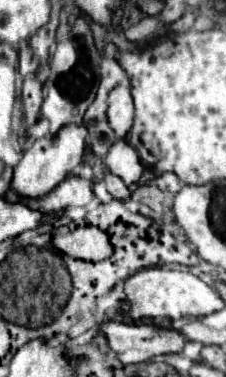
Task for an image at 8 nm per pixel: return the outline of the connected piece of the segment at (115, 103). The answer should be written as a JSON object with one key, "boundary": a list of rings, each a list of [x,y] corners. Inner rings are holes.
{"boundary":[[[118,85],[108,97],[108,121],[118,137],[124,137],[132,125],[134,101],[128,85]]]}

